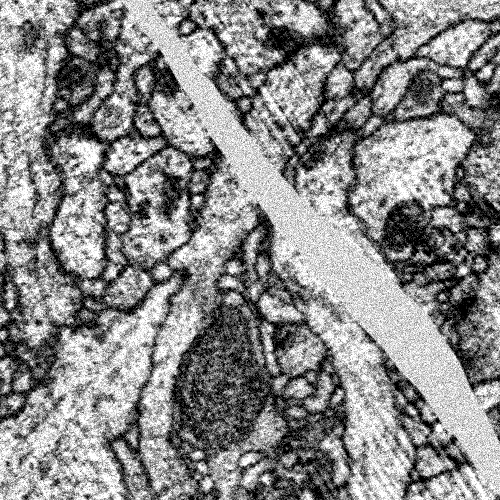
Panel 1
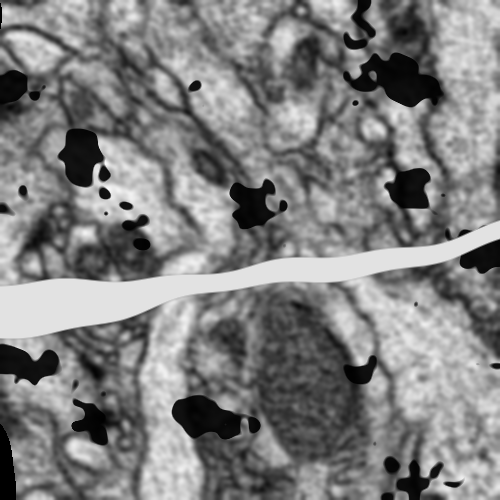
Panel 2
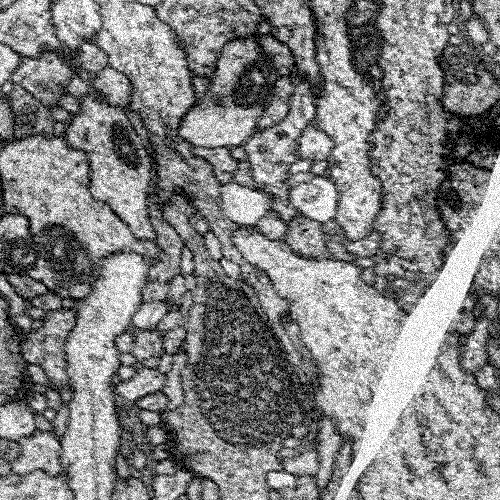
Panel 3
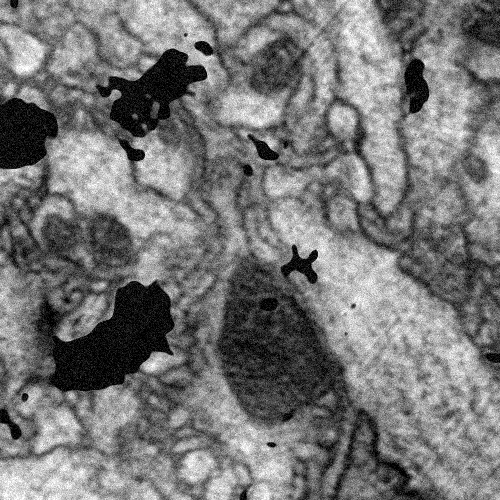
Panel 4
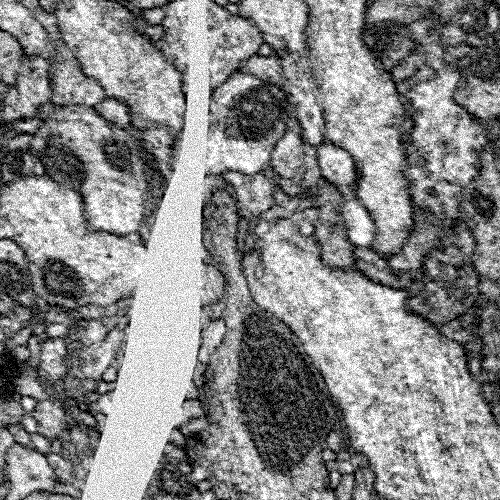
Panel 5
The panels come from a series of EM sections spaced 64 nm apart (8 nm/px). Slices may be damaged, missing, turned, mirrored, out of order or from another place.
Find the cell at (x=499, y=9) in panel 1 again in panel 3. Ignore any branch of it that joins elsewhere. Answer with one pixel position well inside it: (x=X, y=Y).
(x=26, y=26)

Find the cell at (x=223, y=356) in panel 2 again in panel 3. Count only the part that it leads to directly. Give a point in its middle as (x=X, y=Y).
(x=150, y=344)

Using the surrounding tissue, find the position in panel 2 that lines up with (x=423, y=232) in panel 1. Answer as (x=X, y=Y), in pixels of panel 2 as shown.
(x=108, y=252)

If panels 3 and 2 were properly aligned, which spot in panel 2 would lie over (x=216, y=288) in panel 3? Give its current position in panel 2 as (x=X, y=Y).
(x=280, y=302)

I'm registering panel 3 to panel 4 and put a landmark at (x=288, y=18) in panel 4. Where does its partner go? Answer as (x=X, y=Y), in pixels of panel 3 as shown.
(x=264, y=40)

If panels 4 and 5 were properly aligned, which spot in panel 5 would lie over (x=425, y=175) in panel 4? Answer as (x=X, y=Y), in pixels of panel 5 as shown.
(x=433, y=216)

